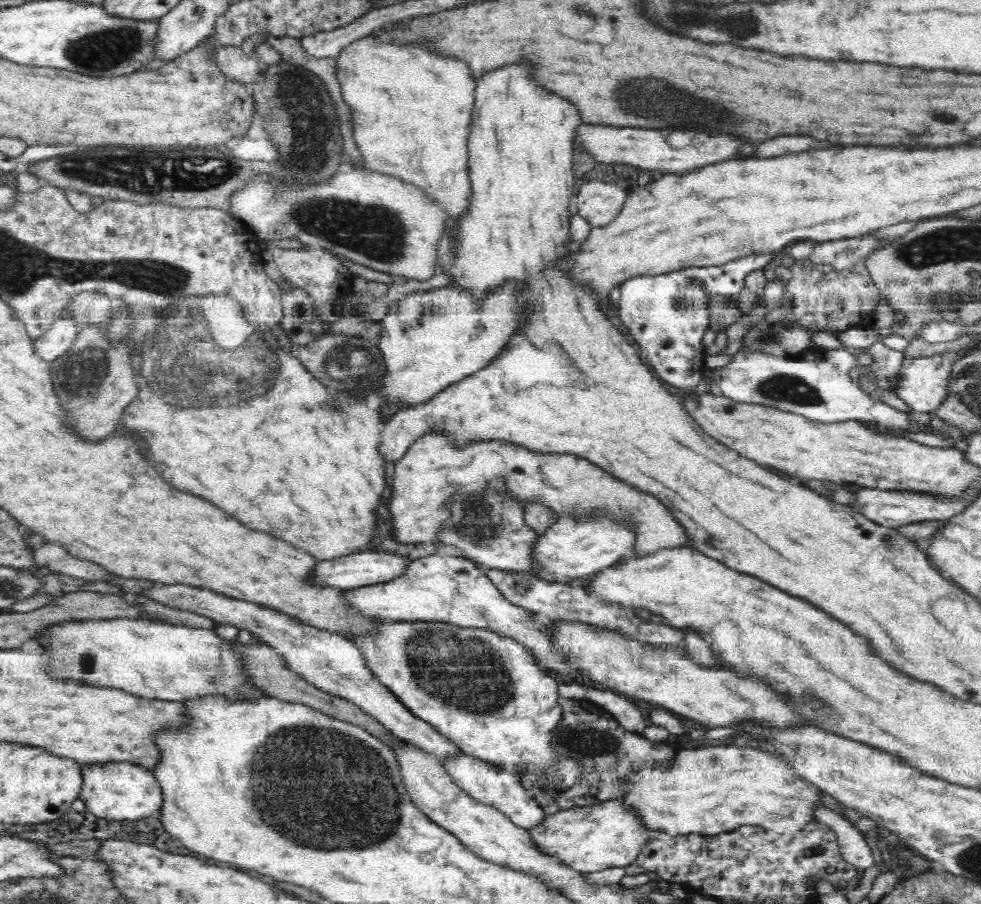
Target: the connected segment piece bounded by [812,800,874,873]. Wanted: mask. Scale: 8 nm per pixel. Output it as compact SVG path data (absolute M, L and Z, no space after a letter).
M821 800L812 806L812 817L815 821L826 824L839 834L840 851L842 851L844 859L855 864L859 873L874 864L874 858L864 837L850 820L826 808Z

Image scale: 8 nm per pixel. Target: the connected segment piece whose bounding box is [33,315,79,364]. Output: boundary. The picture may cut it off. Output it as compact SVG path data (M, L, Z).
M65 315L54 322L50 331L33 340L33 350L40 361L52 364L66 357L78 338L76 325Z

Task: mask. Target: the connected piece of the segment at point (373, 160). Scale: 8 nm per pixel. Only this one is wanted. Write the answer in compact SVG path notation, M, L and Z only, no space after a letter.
M375 35L365 36L360 41L350 44L337 57L338 82L342 88L343 98L352 109L356 109L356 114L354 114L354 139L362 157L366 159L364 168L400 177L424 187L430 197L438 199L444 205L444 209L448 211L450 218L455 218L467 206L467 196L469 195L467 140L471 131L476 84L472 82L472 78L468 80L468 70L464 70L464 66L460 66L460 62L448 62L448 60L432 58L430 54L424 54L424 50L396 50L396 46L384 46L384 42L376 42L376 40Z

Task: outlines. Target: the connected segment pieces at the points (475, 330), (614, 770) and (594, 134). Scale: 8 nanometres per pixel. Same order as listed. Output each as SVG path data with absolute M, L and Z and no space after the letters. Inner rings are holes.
M506 284L504 290L500 290L496 296L492 296L486 302L475 304L465 292L459 292L455 288L442 287L440 289L422 290L406 295L401 300L396 300L389 306L388 316L384 318L384 335L378 342L378 346L386 356L388 364L388 376L382 382L381 394L384 390L390 398L389 402L398 402L402 405L418 404L426 402L434 394L444 390L445 386L474 374L488 366L502 346L512 338L516 330L517 302L513 298L515 288Z
M559 697L559 705L561 706L561 717L559 721L547 732L547 744L551 753L549 759L544 766L530 767L530 765L516 766L515 775L518 782L530 792L533 799L538 803L538 807L545 812L545 815L556 814L562 810L569 810L574 808L585 808L600 805L600 803L606 802L606 800L612 801L612 798L618 798L620 794L616 794L619 786L612 786L612 782L619 782L621 778L616 778L616 774L628 774L628 770L634 770L642 764L652 764L656 762L656 766L668 766L669 762L676 756L678 750L681 747L676 743L660 742L654 744L648 742L644 737L633 732L626 732L616 719L614 715L610 716L607 710L598 706L596 703L589 700L578 700L571 698ZM552 754L557 756L558 763L560 760L571 760L577 768L577 779L573 785L562 785L562 781L558 779L556 773L552 773Z
M581 123L576 126L571 140L573 148L587 154L595 164L630 166L638 170L680 174L706 165L730 160L736 154L738 142L730 138L704 138L704 134L686 132L656 132L629 127L610 127Z

